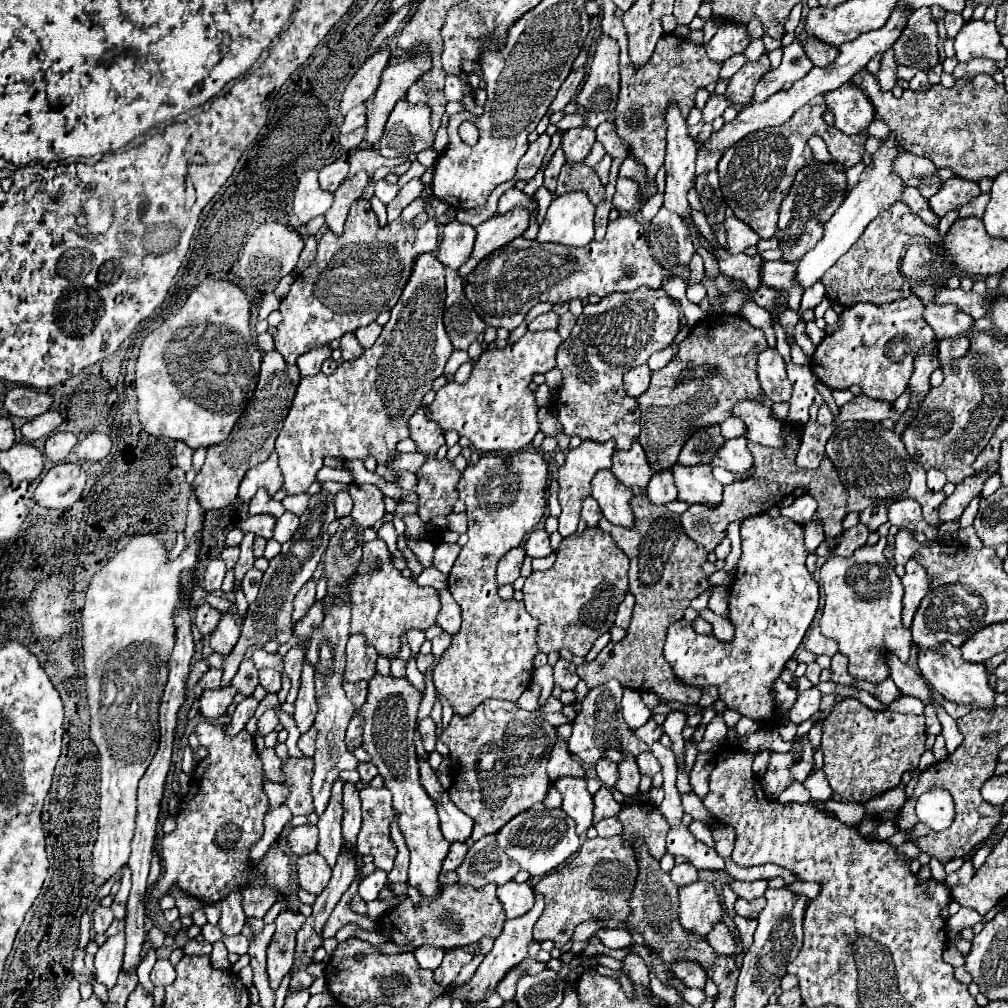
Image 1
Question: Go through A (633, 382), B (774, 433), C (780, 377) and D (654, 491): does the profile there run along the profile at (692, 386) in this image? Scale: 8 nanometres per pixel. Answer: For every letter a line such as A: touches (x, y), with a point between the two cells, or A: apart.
A: touches (647, 387)
B: touches (744, 400)
C: touches (756, 369)
D: touches (662, 470)

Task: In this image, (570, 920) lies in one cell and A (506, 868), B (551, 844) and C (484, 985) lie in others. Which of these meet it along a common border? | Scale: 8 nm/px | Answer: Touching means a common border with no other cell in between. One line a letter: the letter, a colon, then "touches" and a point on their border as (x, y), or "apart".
A: apart
B: touches (560, 866)
C: touches (541, 913)

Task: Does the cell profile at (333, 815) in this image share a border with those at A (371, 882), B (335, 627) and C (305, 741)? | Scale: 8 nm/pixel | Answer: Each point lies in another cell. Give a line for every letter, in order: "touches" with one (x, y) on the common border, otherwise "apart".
A: apart
B: touches (330, 796)
C: apart

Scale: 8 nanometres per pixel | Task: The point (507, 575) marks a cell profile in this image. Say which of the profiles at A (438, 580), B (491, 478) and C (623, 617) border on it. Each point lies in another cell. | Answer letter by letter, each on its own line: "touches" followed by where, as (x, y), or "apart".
A: apart
B: touches (499, 561)
C: apart

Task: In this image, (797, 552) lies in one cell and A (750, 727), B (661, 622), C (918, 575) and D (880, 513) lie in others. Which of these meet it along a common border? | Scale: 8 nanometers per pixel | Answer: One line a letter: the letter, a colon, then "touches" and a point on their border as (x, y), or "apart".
A: touches (754, 718)
B: touches (670, 664)
C: apart
D: apart

